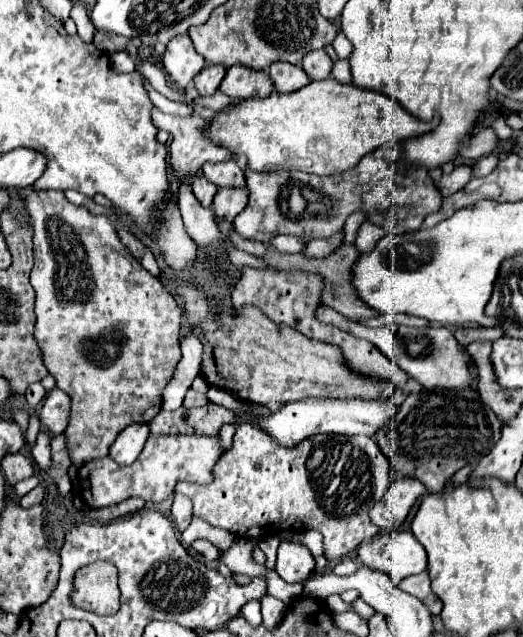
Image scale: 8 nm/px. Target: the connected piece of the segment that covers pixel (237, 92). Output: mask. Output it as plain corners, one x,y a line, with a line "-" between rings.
234,65
226,71
226,77
220,85
220,91
232,99
250,99
250,97
268,97
274,85
266,71
256,71
250,67

